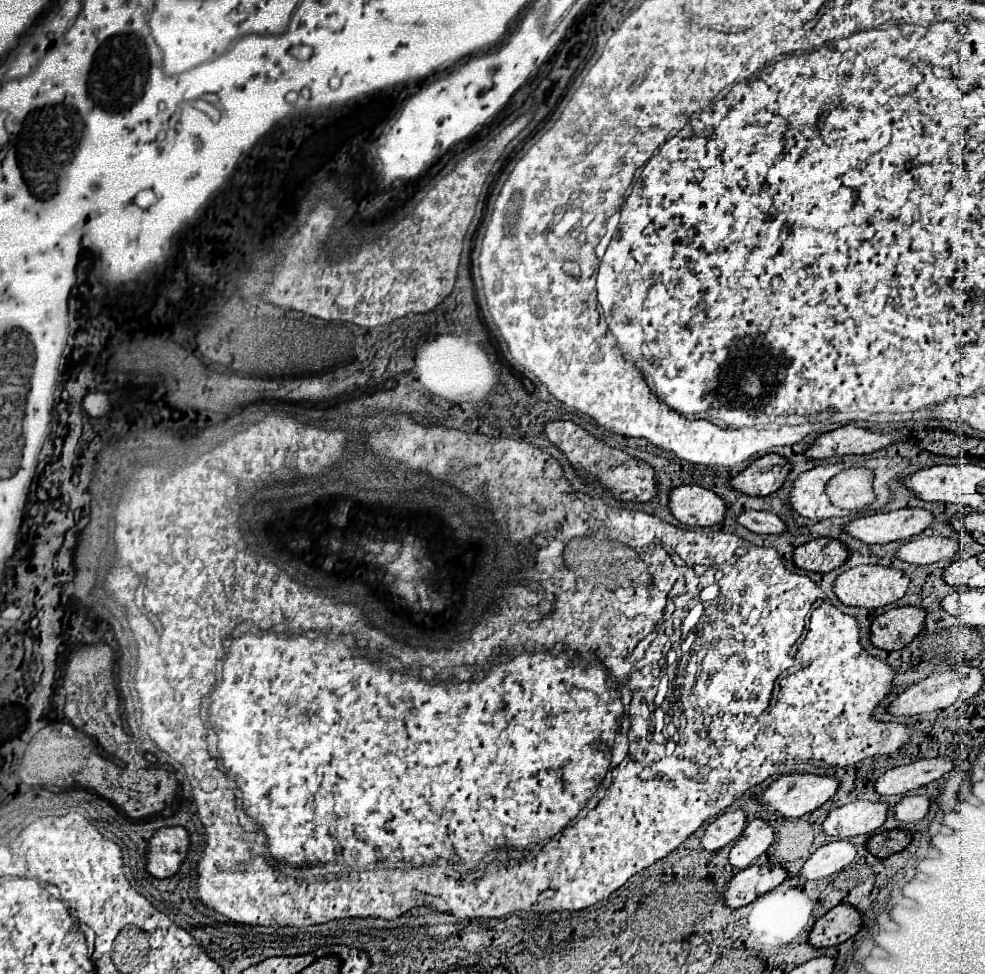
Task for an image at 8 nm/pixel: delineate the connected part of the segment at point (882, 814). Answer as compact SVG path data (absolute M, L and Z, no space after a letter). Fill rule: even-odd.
M858 800L834 808L824 820L822 828L828 836L836 838L852 838L858 834L870 834L878 830L886 820L888 806L882 802Z

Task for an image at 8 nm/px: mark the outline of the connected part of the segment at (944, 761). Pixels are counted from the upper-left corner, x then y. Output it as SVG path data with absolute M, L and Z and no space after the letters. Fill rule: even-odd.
M932 758L932 760L916 760L908 766L898 766L884 772L876 782L874 790L882 796L906 794L908 790L916 790L938 780L942 774L952 770L952 760L948 758Z

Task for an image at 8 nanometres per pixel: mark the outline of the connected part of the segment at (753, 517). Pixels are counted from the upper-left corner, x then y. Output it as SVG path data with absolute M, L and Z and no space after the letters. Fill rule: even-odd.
M748 510L736 516L736 522L754 534L782 534L786 530L786 524L772 512Z

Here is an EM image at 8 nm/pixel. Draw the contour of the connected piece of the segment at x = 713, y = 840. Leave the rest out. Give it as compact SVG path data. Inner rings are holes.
M742 810L720 814L704 830L704 836L700 838L702 848L708 852L724 848L726 844L730 844L732 840L736 840L744 832L744 826L746 826L746 816Z

